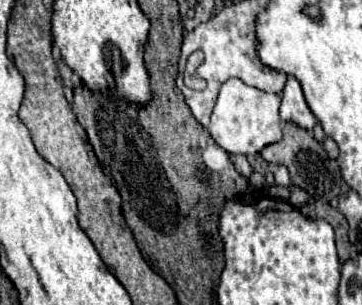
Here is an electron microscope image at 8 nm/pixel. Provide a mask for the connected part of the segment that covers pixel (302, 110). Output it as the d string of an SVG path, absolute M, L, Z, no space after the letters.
M289 77L285 89L283 89L283 99L281 99L281 119L283 121L291 121L291 123L297 123L299 127L311 131L317 123L315 115L311 113L305 97L303 97L303 91L301 91L301 85L295 77Z

